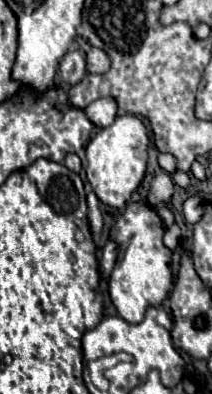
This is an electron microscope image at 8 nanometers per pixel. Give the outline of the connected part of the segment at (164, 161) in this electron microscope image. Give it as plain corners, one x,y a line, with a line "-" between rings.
159,153
157,161
159,161
159,167
161,167
163,171
167,171
167,173
175,173
177,163
175,163
175,157
173,157
171,153

